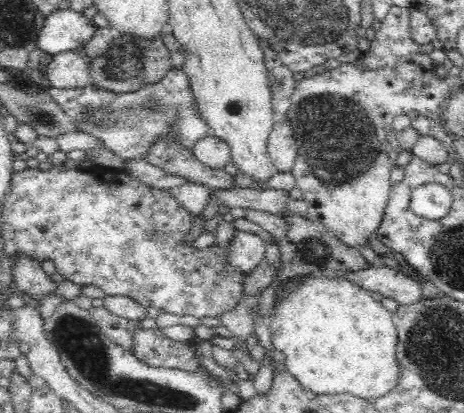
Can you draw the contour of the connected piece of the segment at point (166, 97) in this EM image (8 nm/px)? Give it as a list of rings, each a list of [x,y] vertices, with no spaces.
[[[181,67],[171,69],[160,81],[141,87],[130,93],[114,93],[109,89],[97,87],[91,82],[78,89],[45,88],[44,92],[69,115],[82,132],[97,136],[108,148],[120,158],[145,156],[147,148],[159,140],[163,132],[169,131],[169,124],[175,122],[177,143],[191,149],[193,142],[204,138],[209,133],[208,124],[201,119],[189,81]]]

